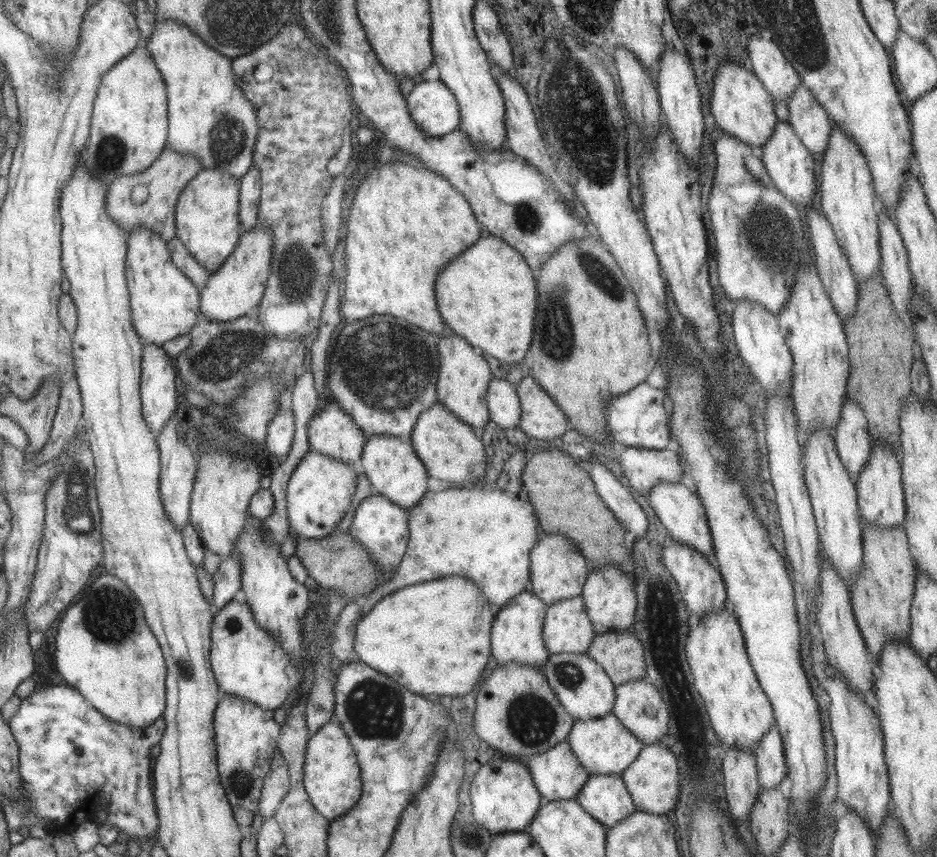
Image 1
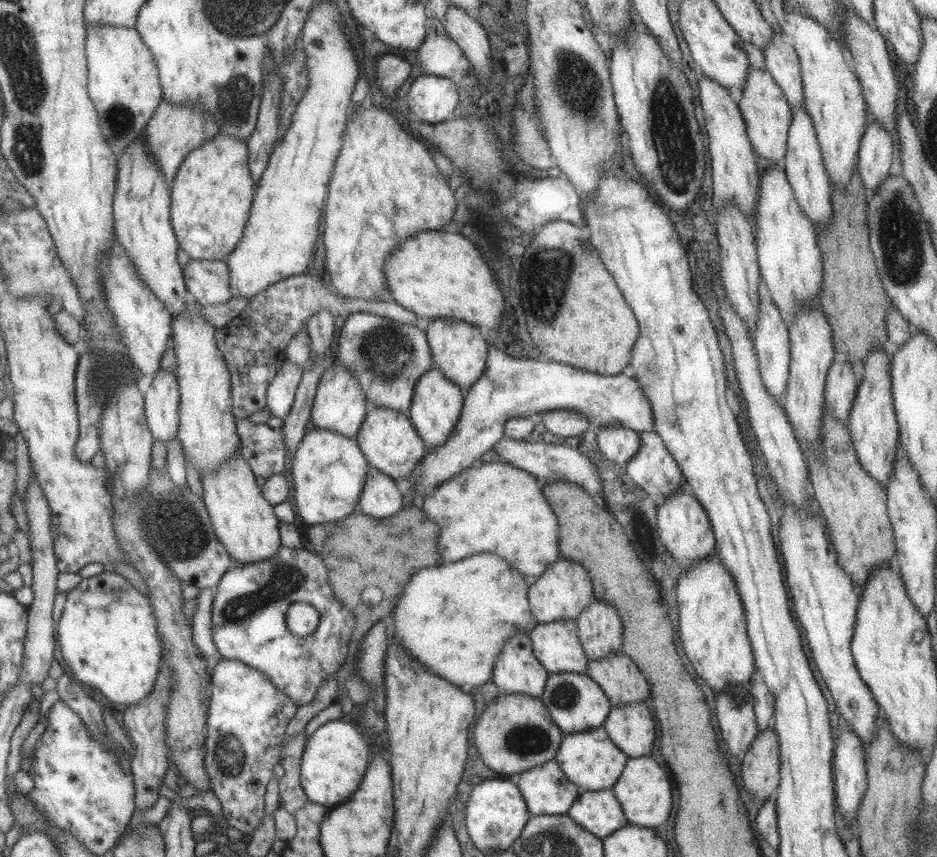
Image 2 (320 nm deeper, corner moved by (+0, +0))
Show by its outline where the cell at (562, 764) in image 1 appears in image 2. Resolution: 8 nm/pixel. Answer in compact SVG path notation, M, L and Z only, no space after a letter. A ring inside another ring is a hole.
M554 760L523 771L514 781L530 816L565 815L579 795Z

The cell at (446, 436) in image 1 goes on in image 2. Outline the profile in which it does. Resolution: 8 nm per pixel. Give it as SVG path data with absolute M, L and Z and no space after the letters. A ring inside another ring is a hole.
M434 366L417 378L407 415L413 430L421 437L426 447L443 445L446 436L455 428L462 407L461 396L461 390Z

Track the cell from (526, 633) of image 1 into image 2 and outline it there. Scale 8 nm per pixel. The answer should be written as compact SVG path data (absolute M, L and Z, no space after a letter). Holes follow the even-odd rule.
M529 631L509 639L495 659L490 678L499 694L540 697L548 674L533 656Z

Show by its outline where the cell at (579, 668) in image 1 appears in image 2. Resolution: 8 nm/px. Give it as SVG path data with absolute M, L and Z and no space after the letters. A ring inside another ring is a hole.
M556 672L548 675L539 699L549 713L550 719L563 734L599 728L605 722L612 707L605 693L585 673Z

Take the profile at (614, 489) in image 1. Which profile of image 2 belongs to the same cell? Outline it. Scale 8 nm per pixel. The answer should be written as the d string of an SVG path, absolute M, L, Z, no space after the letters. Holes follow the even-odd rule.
M503 436L494 444L493 451L500 460L504 460L505 463L509 463L511 466L533 475L538 483L564 480L565 482L573 482L579 485L592 497L601 494L599 492L601 485L594 469L593 458L591 456L583 456L574 448L559 445L556 442L518 441Z

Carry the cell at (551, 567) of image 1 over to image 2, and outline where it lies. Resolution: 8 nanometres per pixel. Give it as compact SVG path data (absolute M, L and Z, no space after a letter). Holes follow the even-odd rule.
M559 558L548 566L543 574L531 580L527 589L527 600L534 623L556 620L575 620L578 614L594 600L593 587L588 572L578 563Z

